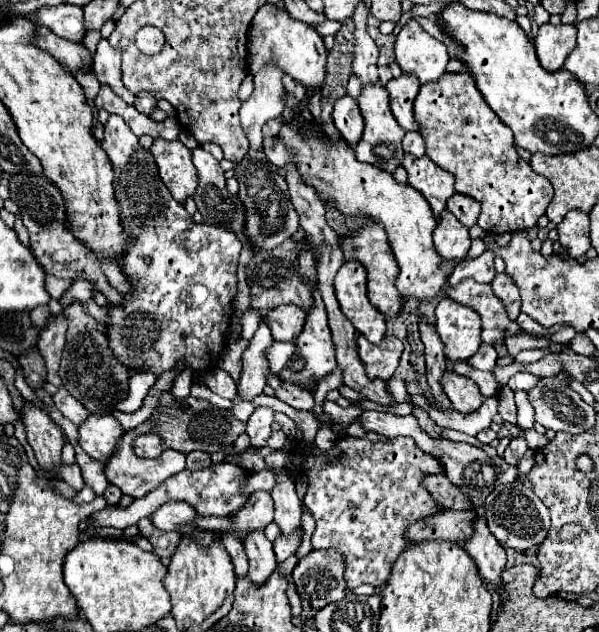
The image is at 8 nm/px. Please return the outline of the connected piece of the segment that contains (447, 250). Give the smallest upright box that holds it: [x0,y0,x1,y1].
[435,210,471,260]

